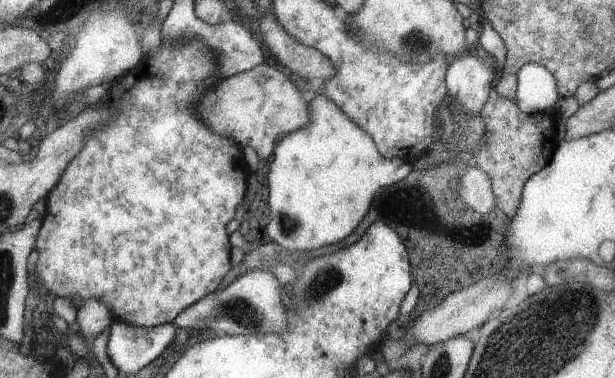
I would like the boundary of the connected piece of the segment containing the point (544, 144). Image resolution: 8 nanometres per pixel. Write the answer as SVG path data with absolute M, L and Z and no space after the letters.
M490 89L479 114L485 125L484 137L480 149L469 158L470 163L488 175L495 206L504 213L504 218L514 217L525 183L549 162L553 151L558 149L556 119L545 111L524 115L513 98L502 97L497 89Z

